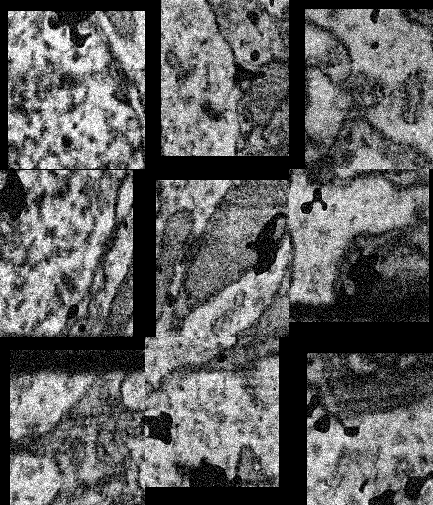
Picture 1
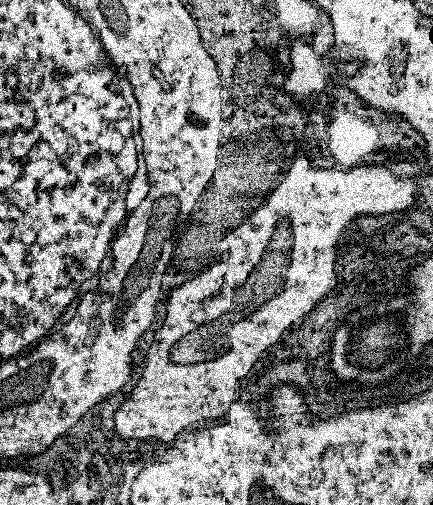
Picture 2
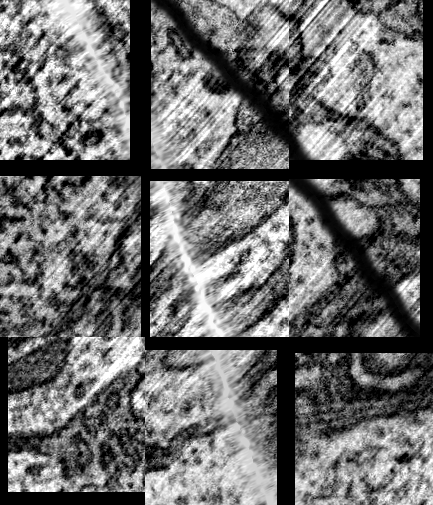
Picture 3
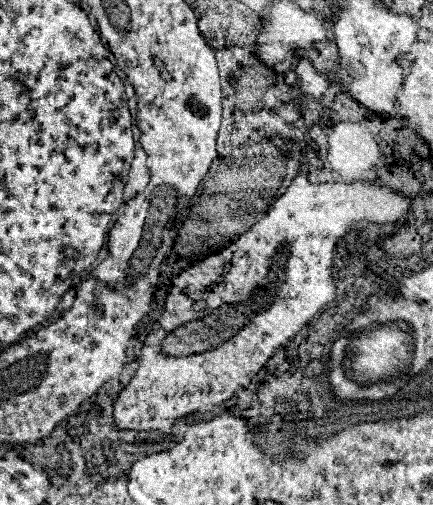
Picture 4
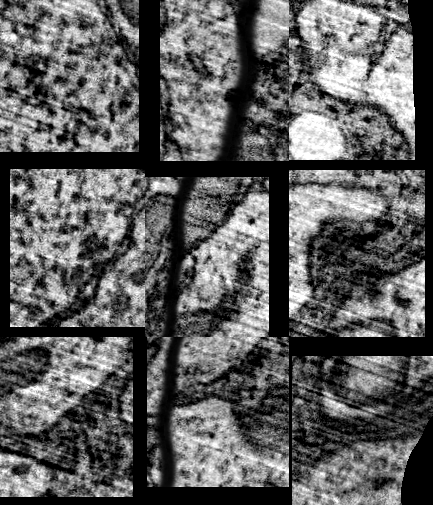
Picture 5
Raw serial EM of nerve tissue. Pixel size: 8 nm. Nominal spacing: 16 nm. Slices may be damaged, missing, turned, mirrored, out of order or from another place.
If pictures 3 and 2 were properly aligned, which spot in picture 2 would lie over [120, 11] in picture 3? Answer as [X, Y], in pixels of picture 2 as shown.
[124, 53]

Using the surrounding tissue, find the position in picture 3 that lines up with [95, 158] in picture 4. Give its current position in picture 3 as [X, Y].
[97, 147]

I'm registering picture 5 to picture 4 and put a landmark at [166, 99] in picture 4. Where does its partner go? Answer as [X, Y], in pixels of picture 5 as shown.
[203, 94]

